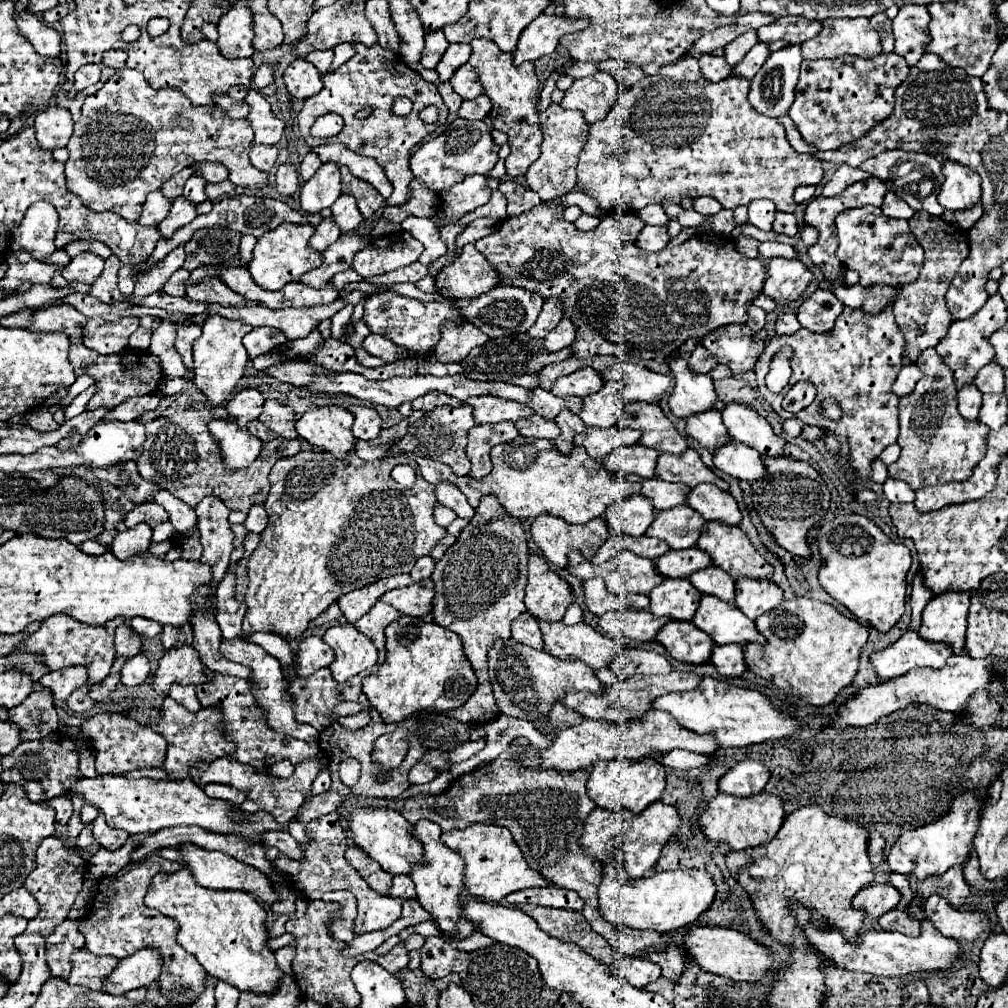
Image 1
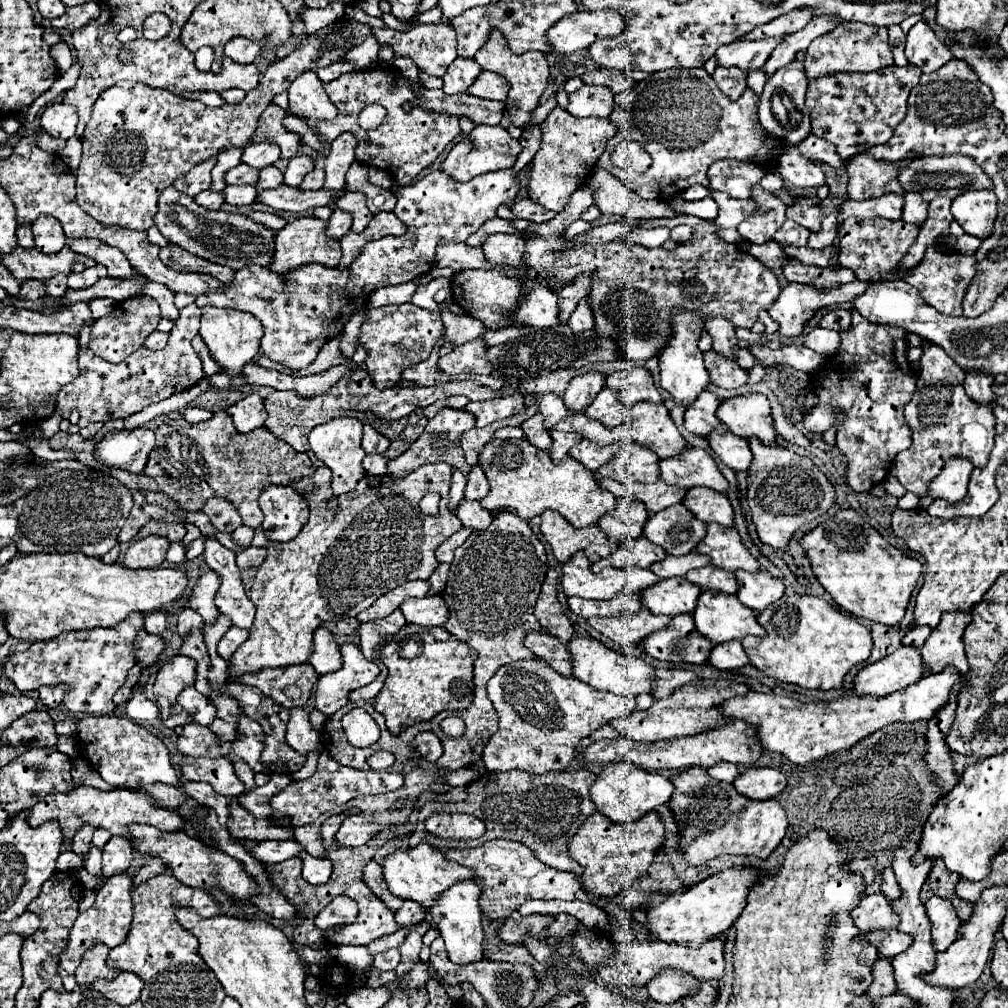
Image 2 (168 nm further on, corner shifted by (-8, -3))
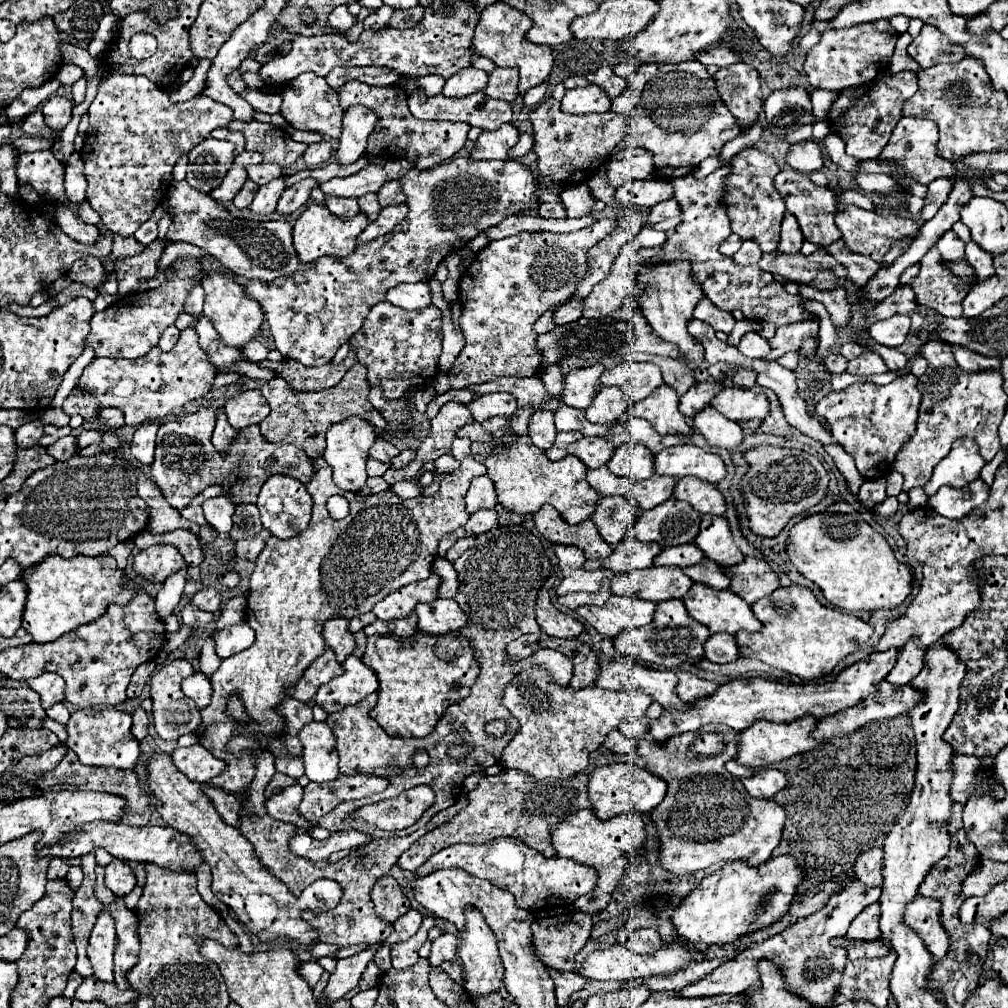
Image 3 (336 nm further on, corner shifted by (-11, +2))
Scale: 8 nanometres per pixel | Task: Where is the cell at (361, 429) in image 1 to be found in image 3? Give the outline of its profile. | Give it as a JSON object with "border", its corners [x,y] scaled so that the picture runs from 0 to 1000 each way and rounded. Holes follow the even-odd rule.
{"border":[[[375,434],[371,438],[369,445],[367,445],[367,453],[373,455],[373,457],[377,457],[377,459],[383,459],[383,461],[387,461],[389,459],[389,453],[393,453],[395,449],[397,449],[395,443],[391,443],[387,438],[383,438],[379,434]]]}

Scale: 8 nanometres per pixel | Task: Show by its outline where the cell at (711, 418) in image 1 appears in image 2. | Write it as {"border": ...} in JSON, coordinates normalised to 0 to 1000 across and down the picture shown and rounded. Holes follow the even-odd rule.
{"border":[[[703,387],[695,389],[695,393],[680,409],[680,425],[688,431],[701,435],[701,431],[707,429],[707,425],[715,423],[715,419],[711,417],[711,411],[709,411],[713,401],[715,401],[715,397],[707,389],[703,389]]]}

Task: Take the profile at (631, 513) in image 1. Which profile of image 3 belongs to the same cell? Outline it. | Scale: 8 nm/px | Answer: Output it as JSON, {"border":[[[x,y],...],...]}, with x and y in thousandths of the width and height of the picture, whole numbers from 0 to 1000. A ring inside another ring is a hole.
{"border":[[[595,493],[585,515],[603,541],[613,541],[631,515],[631,503],[619,493]]]}

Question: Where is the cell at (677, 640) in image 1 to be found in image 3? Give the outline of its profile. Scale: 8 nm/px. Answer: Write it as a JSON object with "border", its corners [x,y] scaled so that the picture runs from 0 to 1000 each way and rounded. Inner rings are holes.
{"border":[[[667,594],[651,600],[651,610],[647,618],[631,622],[629,626],[617,626],[611,634],[607,634],[607,640],[615,650],[623,650],[627,656],[639,656],[655,660],[659,664],[667,664],[675,658],[694,656],[698,652],[698,638],[702,636],[702,632],[702,622],[683,610],[677,594]]]}

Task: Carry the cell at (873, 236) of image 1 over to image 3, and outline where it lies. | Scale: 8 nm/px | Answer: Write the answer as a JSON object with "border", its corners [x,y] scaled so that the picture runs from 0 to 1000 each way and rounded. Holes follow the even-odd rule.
{"border":[[[829,197],[829,223],[835,229],[837,241],[843,245],[845,251],[853,251],[859,255],[865,255],[867,259],[875,261],[875,255],[883,249],[885,241],[889,237],[897,237],[901,233],[909,233],[911,223],[903,217],[897,215],[887,215],[887,213],[873,213],[865,209],[857,209],[849,203],[839,203]]]}

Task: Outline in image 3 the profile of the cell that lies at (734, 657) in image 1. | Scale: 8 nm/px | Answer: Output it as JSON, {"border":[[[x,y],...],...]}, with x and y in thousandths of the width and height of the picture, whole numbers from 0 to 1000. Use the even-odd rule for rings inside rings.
{"border":[[[708,628],[700,638],[698,638],[698,650],[706,658],[724,658],[726,654],[732,652],[732,640],[728,630],[724,628]]]}

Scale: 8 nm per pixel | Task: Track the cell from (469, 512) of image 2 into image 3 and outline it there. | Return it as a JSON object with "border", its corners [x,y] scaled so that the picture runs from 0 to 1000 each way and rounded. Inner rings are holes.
{"border":[[[480,505],[480,507],[472,507],[470,511],[466,511],[460,525],[462,525],[462,531],[472,533],[472,531],[478,531],[480,527],[486,527],[492,521],[494,521],[492,505]]]}

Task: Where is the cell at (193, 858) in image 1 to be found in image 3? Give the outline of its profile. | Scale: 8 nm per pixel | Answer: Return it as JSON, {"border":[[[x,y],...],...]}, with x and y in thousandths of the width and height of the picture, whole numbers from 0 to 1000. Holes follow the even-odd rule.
{"border":[[[95,814],[95,816],[89,816],[87,820],[79,820],[79,824],[71,824],[71,828],[67,828],[67,832],[63,832],[63,836],[46,838],[38,848],[40,850],[75,852],[75,850],[93,846],[99,840],[103,840],[111,850],[115,850],[119,854],[137,854],[137,856],[143,854],[143,856],[153,856],[153,858],[167,860],[167,862],[192,864],[200,856],[200,850],[194,844],[194,840],[190,838],[190,832],[171,820],[149,820],[149,818],[127,820],[127,818],[103,816],[103,814]]]}

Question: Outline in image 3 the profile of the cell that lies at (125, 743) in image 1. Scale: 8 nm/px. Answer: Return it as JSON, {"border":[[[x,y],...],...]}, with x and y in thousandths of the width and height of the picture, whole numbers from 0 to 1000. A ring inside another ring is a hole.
{"border":[[[113,701],[105,703],[79,703],[73,705],[69,715],[65,717],[65,735],[63,739],[77,749],[77,755],[81,759],[105,759],[105,761],[119,761],[119,763],[131,763],[139,751],[137,735],[129,727],[131,709],[117,705]]]}

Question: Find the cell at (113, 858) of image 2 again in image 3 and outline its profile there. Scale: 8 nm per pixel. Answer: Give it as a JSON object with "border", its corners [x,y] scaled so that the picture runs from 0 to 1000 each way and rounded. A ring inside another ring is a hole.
{"border":[[[111,852],[111,856],[105,860],[105,880],[113,888],[123,890],[135,880],[135,870],[123,854]]]}

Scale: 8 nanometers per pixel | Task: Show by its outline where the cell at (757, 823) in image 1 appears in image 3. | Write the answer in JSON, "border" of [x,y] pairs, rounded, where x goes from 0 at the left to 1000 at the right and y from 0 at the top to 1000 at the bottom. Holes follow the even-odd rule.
{"border":[[[675,729],[659,735],[659,737],[649,737],[649,735],[633,735],[633,749],[641,755],[641,763],[655,773],[663,777],[663,787],[647,807],[645,813],[649,814],[653,822],[653,854],[657,862],[661,862],[667,868],[685,868],[694,862],[702,862],[704,858],[712,854],[740,854],[744,860],[756,858],[760,852],[764,852],[766,844],[772,840],[774,830],[776,830],[776,820],[778,820],[778,803],[770,799],[766,793],[748,793],[738,785],[738,779],[734,773],[722,769],[718,765],[718,757],[728,753],[724,745],[720,743],[714,751],[708,753],[683,753],[681,751],[681,741],[685,737],[675,737]]]}

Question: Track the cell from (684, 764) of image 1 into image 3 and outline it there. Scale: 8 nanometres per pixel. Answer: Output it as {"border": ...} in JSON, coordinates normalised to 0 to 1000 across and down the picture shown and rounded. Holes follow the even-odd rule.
{"border":[[[728,753],[728,755],[722,755],[722,757],[720,757],[720,763],[722,763],[722,767],[726,767],[728,771],[746,771],[746,769],[748,769],[748,763],[746,763],[746,761],[734,759],[734,757],[730,757],[730,753]]]}

